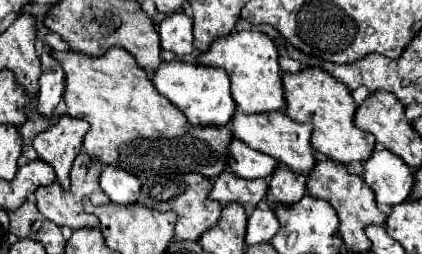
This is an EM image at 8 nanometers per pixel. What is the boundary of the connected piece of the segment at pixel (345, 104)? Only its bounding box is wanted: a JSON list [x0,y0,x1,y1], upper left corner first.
[283,66,375,164]

